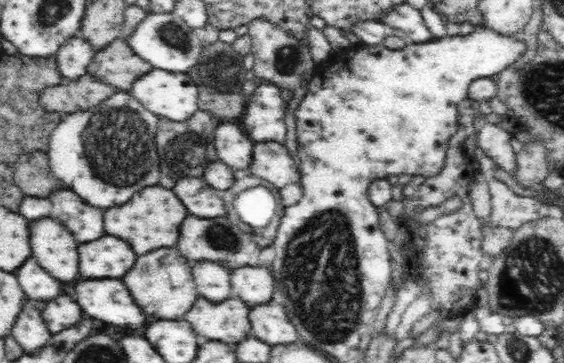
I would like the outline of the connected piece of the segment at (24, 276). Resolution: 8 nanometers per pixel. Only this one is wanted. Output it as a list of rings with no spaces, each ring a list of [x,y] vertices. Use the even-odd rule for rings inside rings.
[[[27,260],[27,264],[23,264],[23,268],[17,270],[17,278],[19,283],[23,284],[29,298],[49,302],[61,294],[61,284],[55,278],[51,278],[35,260]]]

